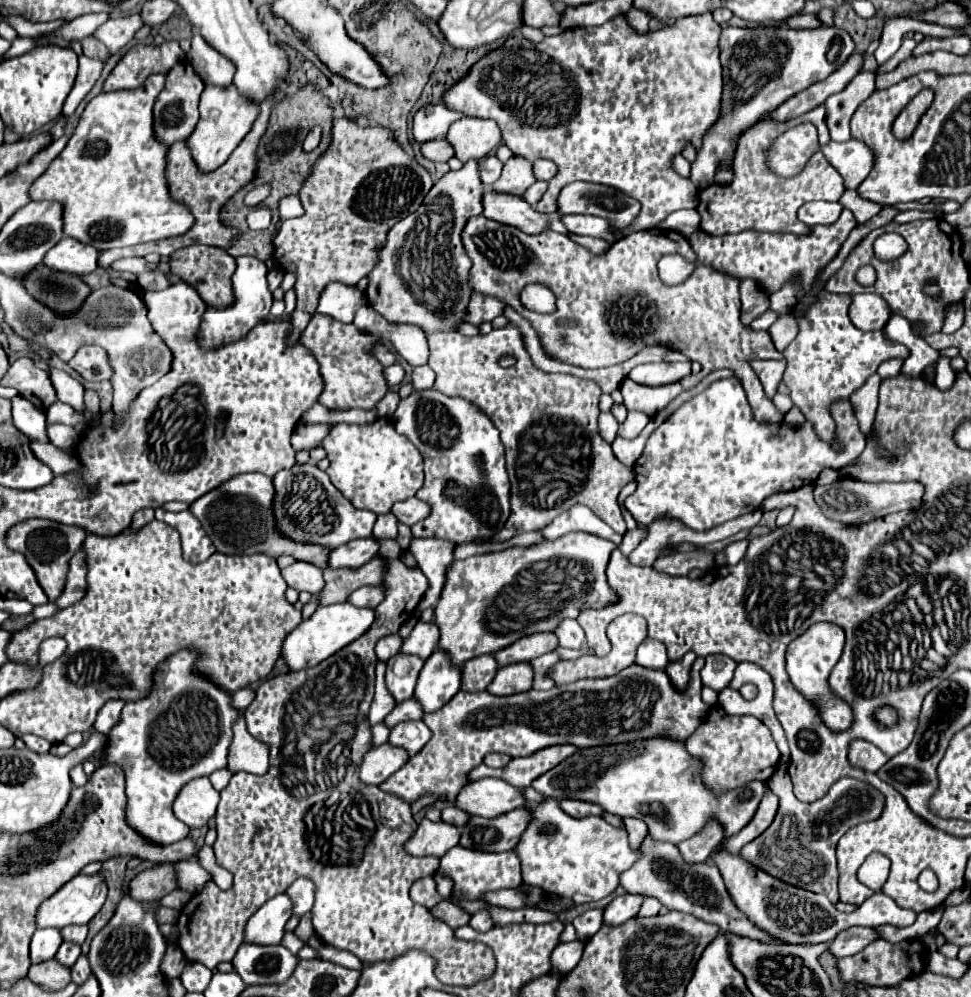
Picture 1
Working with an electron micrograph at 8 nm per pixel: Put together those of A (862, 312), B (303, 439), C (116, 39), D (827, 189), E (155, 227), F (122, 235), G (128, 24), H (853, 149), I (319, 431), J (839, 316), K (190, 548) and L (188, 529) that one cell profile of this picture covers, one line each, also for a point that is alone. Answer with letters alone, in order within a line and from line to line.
A
B I
C G
D
E F
H
J
K L

